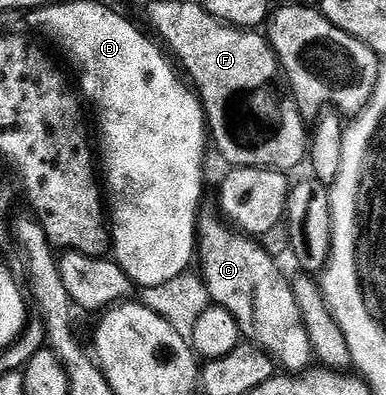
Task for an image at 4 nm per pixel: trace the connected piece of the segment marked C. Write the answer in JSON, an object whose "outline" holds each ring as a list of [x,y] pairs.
{"outline":[[[212,213],[212,225],[204,225],[199,219],[196,243],[198,261],[202,263],[200,275],[210,293],[210,298],[217,306],[224,307],[232,313],[243,338],[265,351],[283,370],[290,373],[307,370],[314,361],[313,351],[300,307],[296,303],[293,284],[284,277],[273,257],[258,244],[261,242],[235,231],[219,214]]]}

